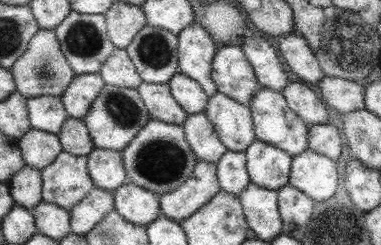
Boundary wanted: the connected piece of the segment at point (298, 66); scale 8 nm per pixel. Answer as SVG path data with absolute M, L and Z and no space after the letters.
M298 33L283 35L279 38L281 56L288 61L291 71L302 81L319 83L325 77L319 58L315 55L308 40Z

